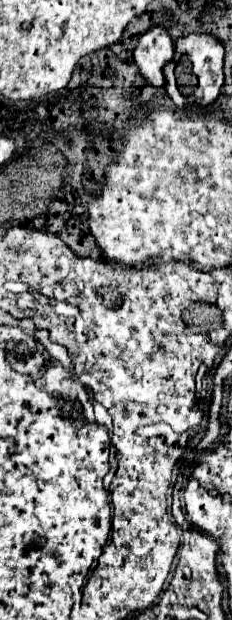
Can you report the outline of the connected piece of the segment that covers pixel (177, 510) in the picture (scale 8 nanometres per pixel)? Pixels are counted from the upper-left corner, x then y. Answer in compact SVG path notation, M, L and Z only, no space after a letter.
M176 491L176 495L174 495L174 500L172 501L172 515L177 525L182 528L188 528L186 531L192 531L192 527L189 527L189 523L185 518L180 493L178 491Z

